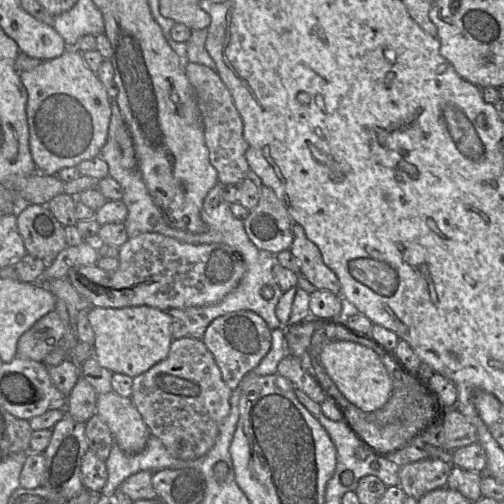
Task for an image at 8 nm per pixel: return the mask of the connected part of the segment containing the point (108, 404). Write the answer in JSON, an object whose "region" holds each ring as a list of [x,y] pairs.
{"region":[[[110,391],[99,394],[96,414],[108,426],[114,442],[126,453],[141,452],[151,436],[131,398]]]}

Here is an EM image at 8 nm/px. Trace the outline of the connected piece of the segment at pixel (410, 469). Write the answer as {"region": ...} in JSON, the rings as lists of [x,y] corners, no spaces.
{"region":[[[427,458],[400,467],[400,487],[406,496],[419,500],[432,490],[447,486],[452,470],[448,460]]]}

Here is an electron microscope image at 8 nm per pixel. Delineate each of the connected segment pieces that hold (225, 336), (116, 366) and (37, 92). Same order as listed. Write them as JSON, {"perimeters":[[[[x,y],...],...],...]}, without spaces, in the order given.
{"perimeters":[[[[237,311],[213,320],[206,329],[202,341],[213,355],[222,378],[234,390],[244,376],[259,365],[269,352],[272,335],[266,322],[252,311]]],[[[148,306],[119,309],[91,307],[88,318],[95,334],[94,357],[100,366],[113,374],[134,378],[168,356],[173,341],[171,326],[174,319],[167,311]]],[[[68,48],[62,55],[43,61],[31,71],[19,72],[20,80],[28,94],[26,114],[31,156],[38,171],[45,175],[57,175],[62,168],[77,166],[84,160],[100,156],[107,140],[112,114],[111,104],[115,99],[108,96],[97,74],[85,64],[82,53],[76,48]]]]}

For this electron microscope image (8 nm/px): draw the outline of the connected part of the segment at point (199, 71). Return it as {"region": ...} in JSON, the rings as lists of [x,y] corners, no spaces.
{"region":[[[188,62],[184,69],[195,90],[197,105],[203,120],[209,160],[217,170],[218,183],[226,186],[239,185],[252,174],[246,159],[248,143],[243,135],[243,121],[234,104],[232,95],[216,70],[194,62]]]}

